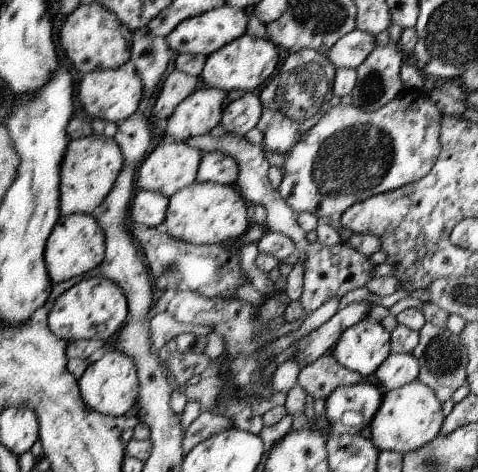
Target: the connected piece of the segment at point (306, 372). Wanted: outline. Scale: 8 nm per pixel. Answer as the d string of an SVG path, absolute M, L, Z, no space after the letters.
M330 352L323 354L317 361L306 365L298 375L297 386L311 393L313 399L327 399L337 387L355 385L363 381L360 373L343 367Z

